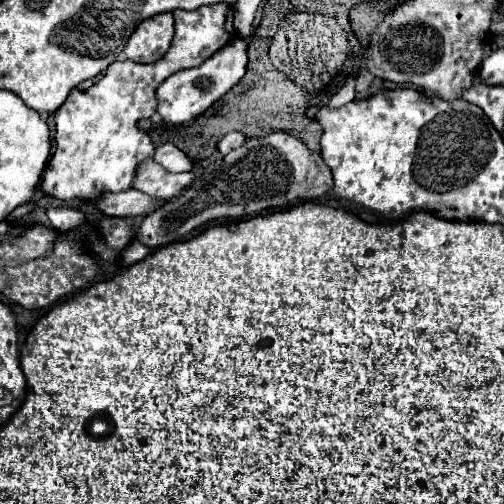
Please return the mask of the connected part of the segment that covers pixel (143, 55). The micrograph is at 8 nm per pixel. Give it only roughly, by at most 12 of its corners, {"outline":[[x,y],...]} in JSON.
{"outline":[[173,14],[143,20],[125,58],[155,62],[171,46]]}

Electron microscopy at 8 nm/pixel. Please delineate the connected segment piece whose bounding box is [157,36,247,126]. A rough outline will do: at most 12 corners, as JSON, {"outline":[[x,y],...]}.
{"outline":[[235,36],[201,66],[171,74],[157,112],[189,124],[247,72]]}

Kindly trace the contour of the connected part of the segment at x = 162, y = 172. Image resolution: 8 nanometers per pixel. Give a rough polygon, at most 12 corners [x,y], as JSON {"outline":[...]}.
{"outline":[[155,160],[139,164],[131,188],[171,200],[191,172],[171,174]]}

